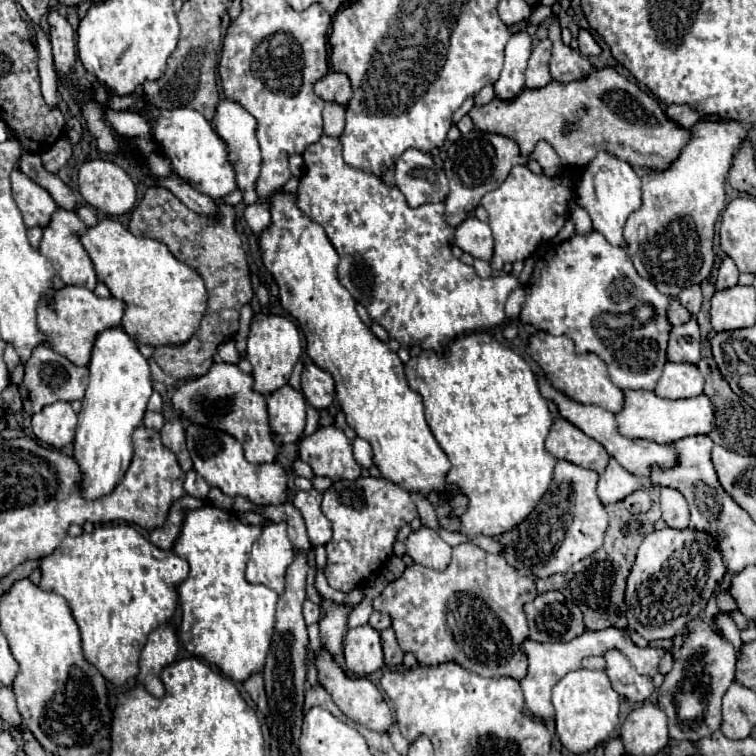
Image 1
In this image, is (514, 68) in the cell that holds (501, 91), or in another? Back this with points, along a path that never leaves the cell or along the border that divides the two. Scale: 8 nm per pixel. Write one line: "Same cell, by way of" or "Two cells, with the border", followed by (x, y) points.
Same cell, by way of (502, 85), (513, 83)

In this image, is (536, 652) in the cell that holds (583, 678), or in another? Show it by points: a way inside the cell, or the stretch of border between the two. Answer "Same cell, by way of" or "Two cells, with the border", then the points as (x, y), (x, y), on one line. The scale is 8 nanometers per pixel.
Two cells, with the border (552, 722), (555, 718), (555, 711), (552, 702), (553, 687), (567, 673), (582, 668)

